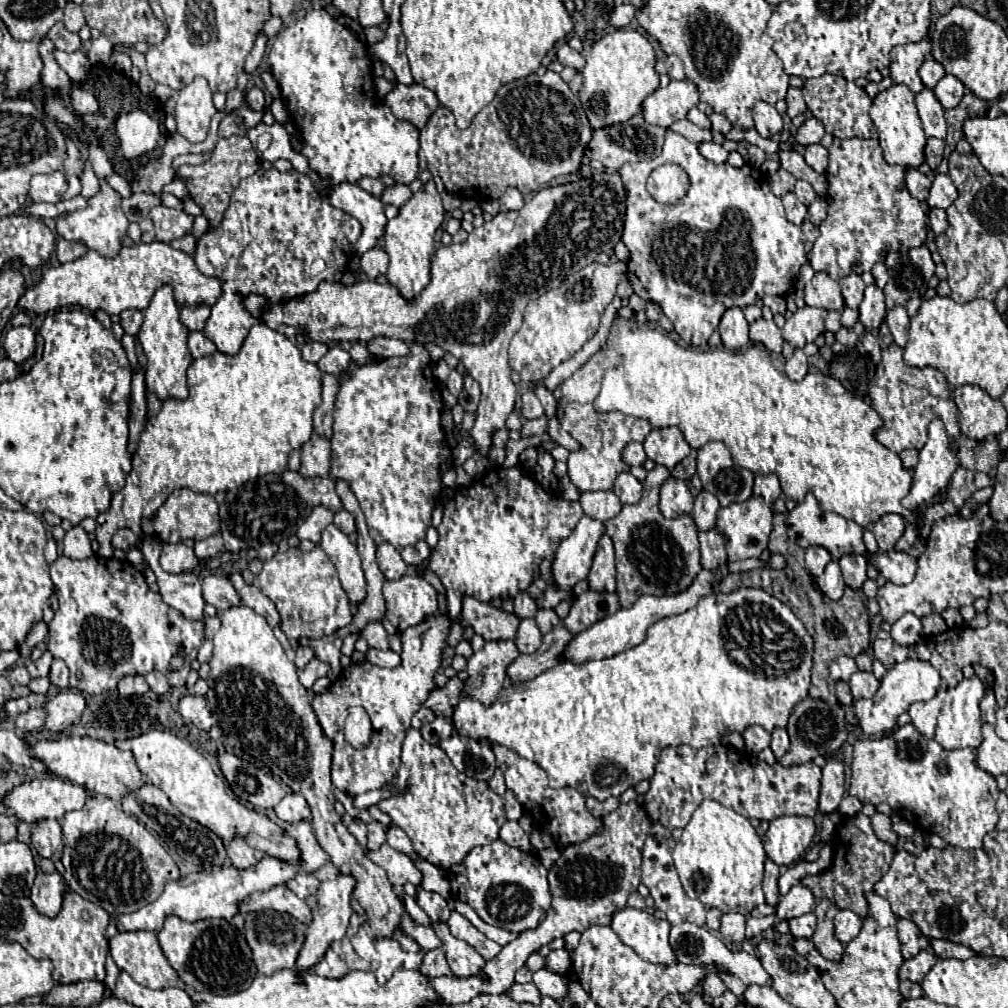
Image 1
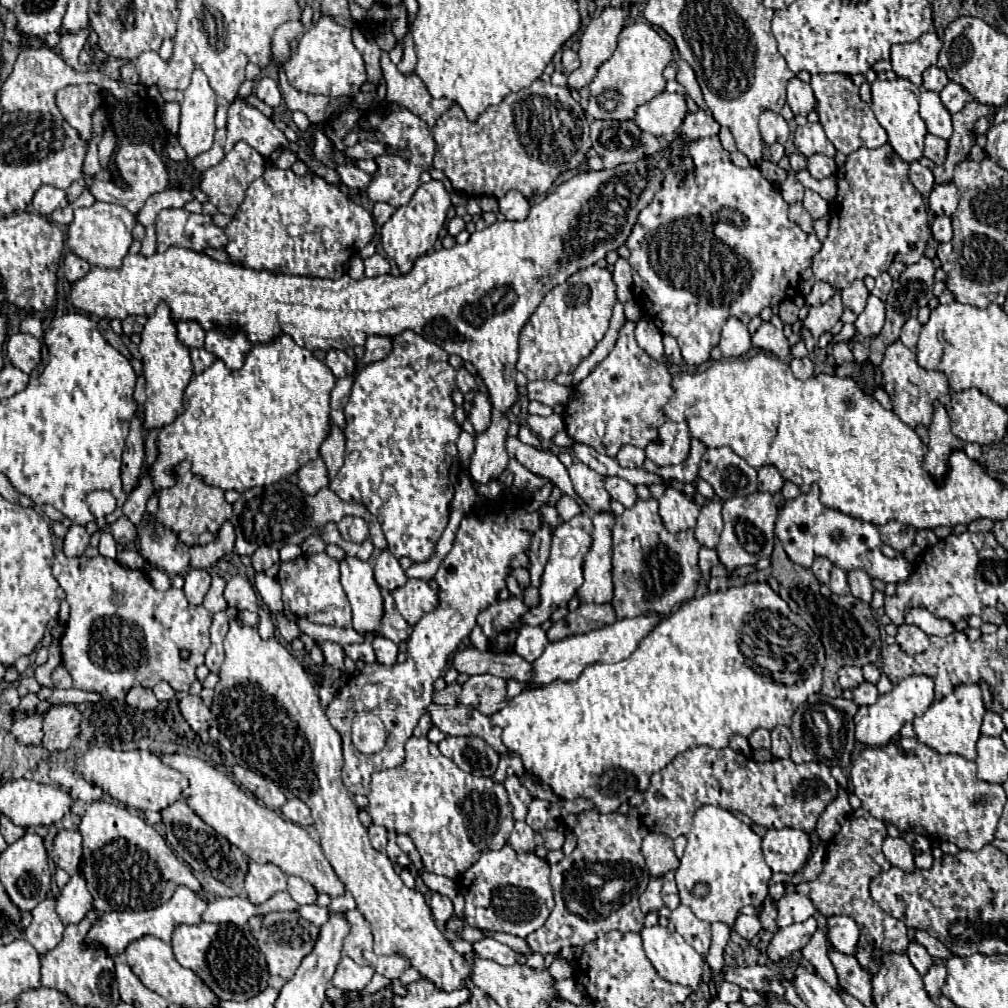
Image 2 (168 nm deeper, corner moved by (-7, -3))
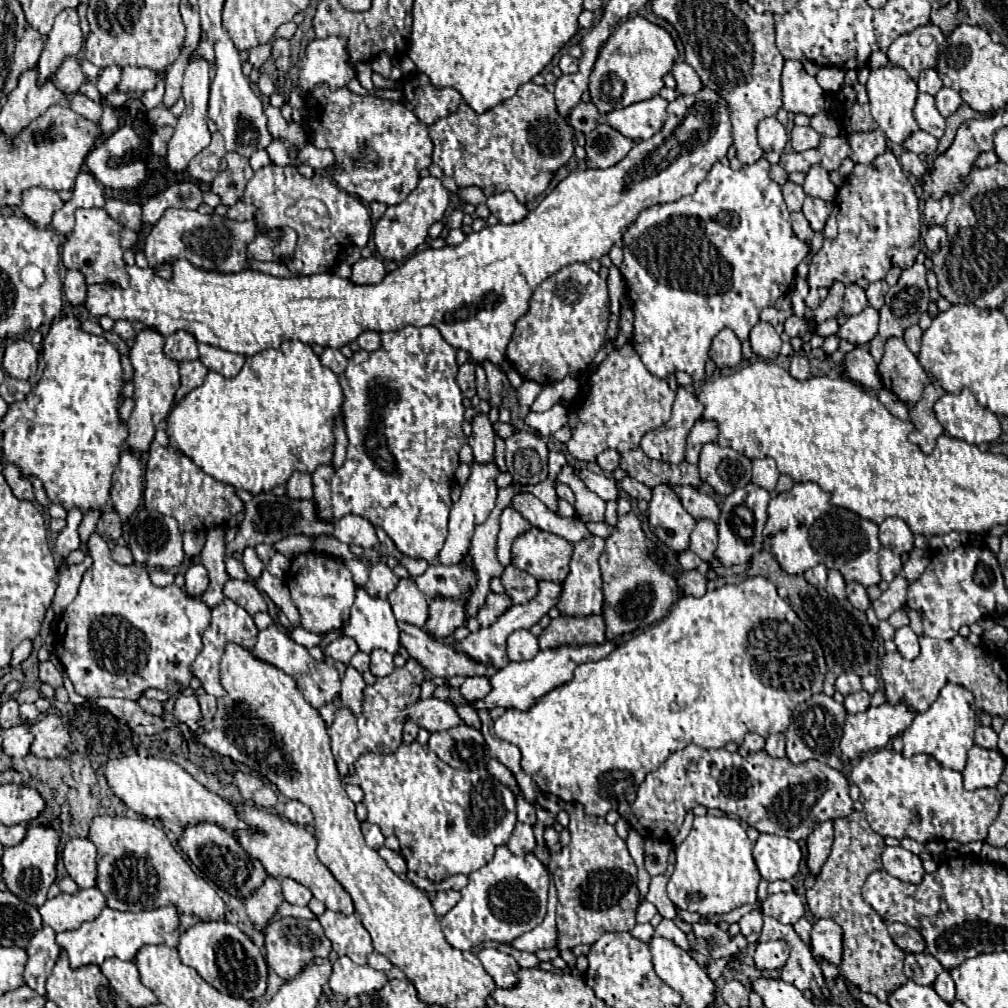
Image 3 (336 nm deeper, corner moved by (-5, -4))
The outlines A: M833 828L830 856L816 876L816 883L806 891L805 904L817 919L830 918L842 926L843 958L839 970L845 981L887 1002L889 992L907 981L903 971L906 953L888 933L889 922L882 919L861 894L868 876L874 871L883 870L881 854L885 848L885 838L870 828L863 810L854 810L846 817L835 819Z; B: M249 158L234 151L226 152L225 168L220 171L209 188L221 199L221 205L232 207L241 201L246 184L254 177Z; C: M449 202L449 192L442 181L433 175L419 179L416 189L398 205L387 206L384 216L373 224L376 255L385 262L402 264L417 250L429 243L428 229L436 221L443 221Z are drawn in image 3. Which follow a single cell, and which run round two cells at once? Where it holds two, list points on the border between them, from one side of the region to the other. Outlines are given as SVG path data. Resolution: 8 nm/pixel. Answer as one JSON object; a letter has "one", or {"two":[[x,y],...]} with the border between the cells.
{"A":"one","B":"one","C":"one"}

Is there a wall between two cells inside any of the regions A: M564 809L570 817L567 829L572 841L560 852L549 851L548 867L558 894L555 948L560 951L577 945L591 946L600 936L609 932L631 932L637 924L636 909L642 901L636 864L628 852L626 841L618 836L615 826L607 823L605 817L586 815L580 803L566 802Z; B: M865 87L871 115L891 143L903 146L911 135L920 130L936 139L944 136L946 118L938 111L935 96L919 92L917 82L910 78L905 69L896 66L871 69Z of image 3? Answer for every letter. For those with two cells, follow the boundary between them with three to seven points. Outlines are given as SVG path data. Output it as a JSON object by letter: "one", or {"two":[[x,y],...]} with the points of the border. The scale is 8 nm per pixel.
{"A":"one","B":{"two":[[919,92],[915,98],[912,113],[920,129]]}}

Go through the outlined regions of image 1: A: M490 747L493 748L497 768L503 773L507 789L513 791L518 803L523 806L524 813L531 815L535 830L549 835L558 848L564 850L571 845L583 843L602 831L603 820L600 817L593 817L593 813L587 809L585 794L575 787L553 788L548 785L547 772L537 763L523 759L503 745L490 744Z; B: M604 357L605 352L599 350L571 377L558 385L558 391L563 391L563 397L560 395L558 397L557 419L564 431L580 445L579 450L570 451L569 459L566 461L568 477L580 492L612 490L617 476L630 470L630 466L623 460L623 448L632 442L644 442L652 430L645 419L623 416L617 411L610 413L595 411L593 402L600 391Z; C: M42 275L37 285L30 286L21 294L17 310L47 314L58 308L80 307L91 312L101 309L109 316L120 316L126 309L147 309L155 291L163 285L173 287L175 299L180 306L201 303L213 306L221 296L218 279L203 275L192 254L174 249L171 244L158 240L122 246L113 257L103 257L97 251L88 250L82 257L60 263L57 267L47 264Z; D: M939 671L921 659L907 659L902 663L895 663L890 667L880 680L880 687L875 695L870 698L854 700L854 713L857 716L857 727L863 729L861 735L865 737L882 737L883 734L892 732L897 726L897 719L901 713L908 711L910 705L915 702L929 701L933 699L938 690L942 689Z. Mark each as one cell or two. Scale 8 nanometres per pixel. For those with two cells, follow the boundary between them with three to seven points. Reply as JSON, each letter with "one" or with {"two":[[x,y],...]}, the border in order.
{"A":"one","B":"one","C":"one","D":"one"}

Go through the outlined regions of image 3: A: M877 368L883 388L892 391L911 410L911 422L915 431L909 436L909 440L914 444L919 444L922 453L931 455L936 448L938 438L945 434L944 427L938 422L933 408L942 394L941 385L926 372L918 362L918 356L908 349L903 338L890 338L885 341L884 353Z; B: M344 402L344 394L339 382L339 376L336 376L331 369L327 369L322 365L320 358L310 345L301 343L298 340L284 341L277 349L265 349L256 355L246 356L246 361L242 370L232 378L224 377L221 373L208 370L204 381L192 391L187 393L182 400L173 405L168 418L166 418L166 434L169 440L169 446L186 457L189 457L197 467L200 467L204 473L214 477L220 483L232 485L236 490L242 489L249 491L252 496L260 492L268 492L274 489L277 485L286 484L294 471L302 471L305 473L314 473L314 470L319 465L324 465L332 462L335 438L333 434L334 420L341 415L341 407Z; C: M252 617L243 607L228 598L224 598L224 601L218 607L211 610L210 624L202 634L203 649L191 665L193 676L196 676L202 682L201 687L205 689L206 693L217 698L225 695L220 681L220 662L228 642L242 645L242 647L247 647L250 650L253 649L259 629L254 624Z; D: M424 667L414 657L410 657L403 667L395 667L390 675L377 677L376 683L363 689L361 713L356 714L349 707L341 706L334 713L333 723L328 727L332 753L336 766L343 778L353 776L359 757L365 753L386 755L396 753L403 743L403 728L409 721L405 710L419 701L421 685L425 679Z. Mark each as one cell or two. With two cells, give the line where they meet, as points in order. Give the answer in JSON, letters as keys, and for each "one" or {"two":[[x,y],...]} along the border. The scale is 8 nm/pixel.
{"A":{"two":[[933,380],[923,389],[921,396],[912,409]]},"B":"one","C":"one","D":"one"}

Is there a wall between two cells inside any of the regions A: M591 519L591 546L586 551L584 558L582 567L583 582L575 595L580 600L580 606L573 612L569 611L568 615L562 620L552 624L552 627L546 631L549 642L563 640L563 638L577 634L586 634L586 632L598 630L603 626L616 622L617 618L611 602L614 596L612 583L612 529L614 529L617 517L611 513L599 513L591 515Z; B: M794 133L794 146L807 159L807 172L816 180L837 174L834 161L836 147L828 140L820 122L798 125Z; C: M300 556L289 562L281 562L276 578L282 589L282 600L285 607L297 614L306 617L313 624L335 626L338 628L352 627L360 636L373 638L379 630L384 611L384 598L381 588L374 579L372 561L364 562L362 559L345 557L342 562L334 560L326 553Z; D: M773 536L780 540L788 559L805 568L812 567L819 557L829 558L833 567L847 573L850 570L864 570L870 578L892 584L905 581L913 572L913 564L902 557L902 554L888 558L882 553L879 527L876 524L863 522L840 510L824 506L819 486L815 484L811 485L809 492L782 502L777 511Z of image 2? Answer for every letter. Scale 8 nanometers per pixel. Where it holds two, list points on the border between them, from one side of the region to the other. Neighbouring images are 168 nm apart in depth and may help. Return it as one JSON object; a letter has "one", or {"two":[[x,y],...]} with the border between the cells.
{"A":{"two":[[610,603],[590,602],[580,604]]},"B":{"two":[[807,159],[813,153],[822,153],[832,159]]},"C":{"two":[[339,563],[340,582],[351,611],[351,626]]},"D":"one"}

